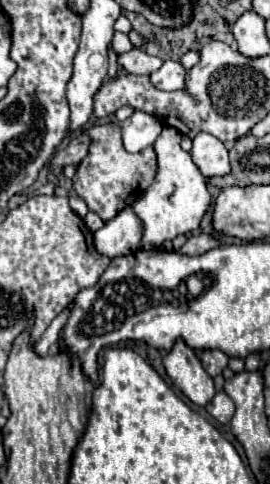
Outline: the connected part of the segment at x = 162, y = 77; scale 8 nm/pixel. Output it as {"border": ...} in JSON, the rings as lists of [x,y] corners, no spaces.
{"border":[[[164,61],[164,65],[150,75],[150,81],[160,91],[176,91],[184,87],[186,69],[178,61]]]}

